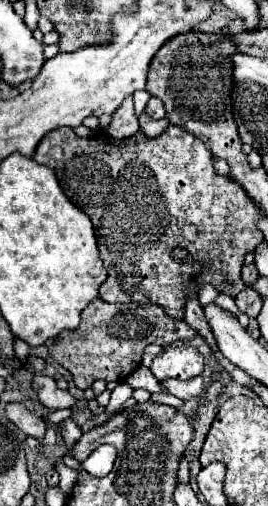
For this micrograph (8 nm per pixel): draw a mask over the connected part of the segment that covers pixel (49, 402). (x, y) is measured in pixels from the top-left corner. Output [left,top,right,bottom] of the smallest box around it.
[31,376,77,410]

